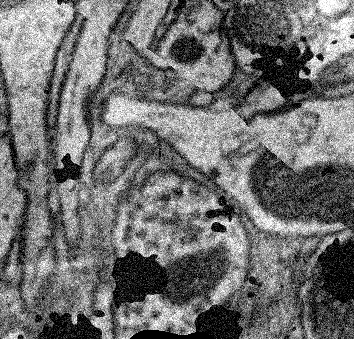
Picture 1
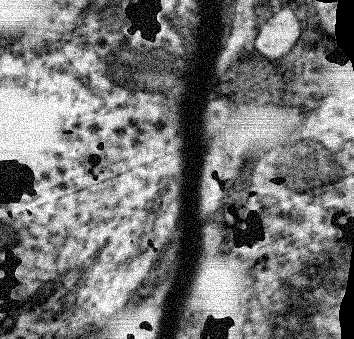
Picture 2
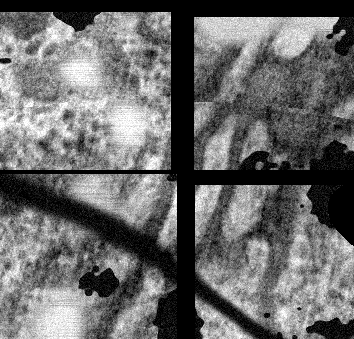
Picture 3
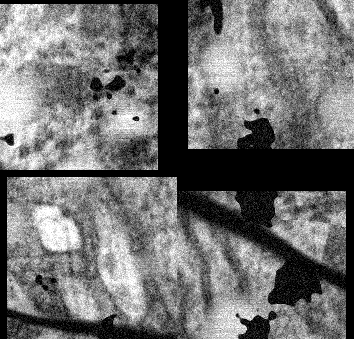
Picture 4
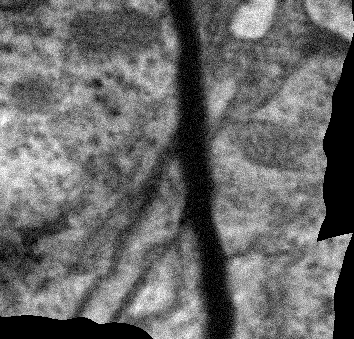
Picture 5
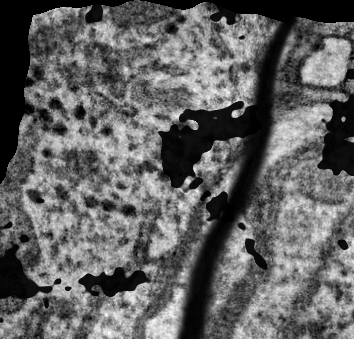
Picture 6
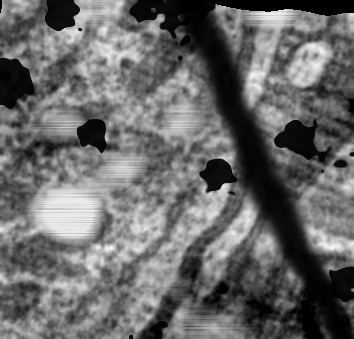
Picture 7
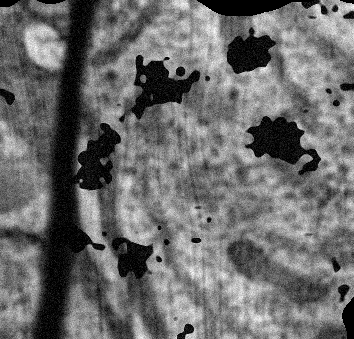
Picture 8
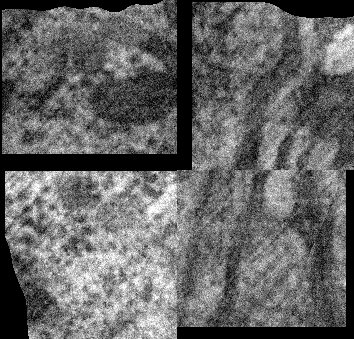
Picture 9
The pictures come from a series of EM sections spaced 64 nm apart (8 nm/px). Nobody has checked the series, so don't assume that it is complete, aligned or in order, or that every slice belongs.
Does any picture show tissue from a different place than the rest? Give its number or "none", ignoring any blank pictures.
1

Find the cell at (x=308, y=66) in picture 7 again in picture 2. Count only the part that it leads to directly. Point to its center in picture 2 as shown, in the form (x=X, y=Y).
(x=279, y=35)

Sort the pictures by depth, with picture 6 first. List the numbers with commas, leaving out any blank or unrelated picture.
6, 4, 5, 9, 2, 3, 8, 7

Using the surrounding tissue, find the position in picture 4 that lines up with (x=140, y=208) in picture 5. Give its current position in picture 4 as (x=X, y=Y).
(x=187, y=230)

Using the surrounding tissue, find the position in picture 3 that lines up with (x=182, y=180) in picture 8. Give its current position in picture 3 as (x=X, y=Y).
(x=102, y=158)

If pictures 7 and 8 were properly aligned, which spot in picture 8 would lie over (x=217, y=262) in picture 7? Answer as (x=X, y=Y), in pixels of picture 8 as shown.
(x=112, y=282)

